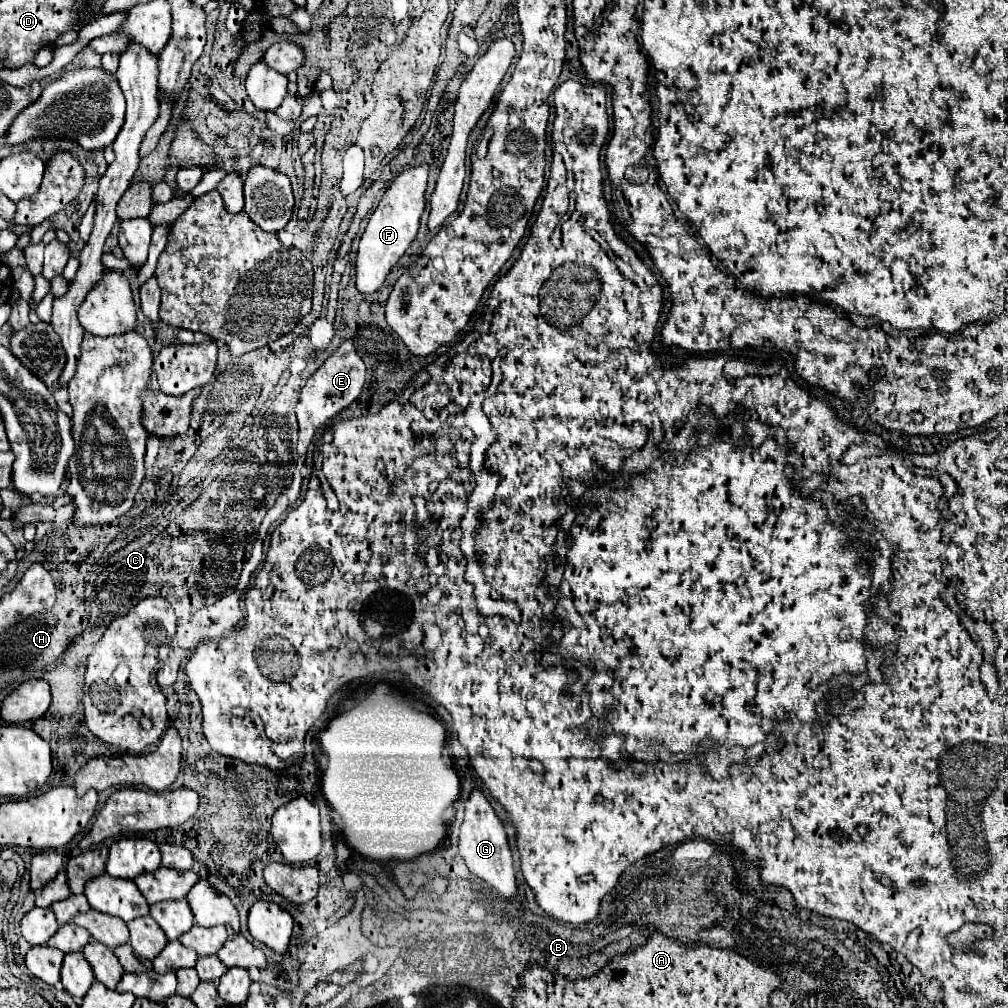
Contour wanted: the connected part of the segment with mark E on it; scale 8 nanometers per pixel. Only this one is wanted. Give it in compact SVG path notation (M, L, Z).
M344 341L322 365L320 369L306 381L298 395L298 403L294 407L296 419L298 419L298 429L300 437L304 441L312 441L316 431L326 425L334 415L338 415L342 409L346 409L350 403L354 403L364 387L364 375L366 367L360 355L354 349L352 341Z

